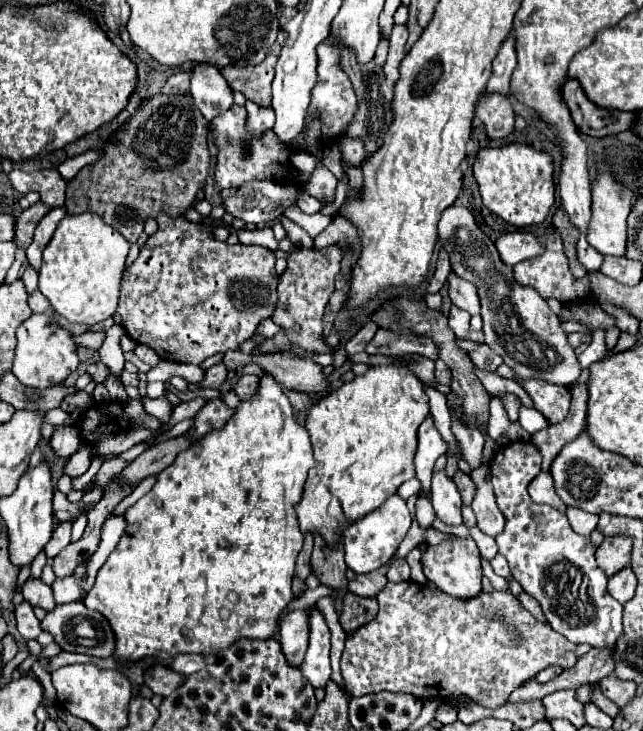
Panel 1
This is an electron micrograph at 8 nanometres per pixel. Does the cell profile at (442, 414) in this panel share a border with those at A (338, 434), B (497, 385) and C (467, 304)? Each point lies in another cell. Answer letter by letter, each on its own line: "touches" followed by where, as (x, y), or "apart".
A: touches (427, 397)
B: apart
C: apart

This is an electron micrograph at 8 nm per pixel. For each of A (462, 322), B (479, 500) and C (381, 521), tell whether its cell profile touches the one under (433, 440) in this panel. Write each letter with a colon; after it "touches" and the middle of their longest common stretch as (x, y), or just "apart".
A: apart
B: apart
C: apart

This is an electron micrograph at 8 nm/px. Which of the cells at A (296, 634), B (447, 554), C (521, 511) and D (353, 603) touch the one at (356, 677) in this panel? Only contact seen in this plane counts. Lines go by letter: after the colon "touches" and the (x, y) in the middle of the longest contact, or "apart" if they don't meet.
A: apart
B: touches (457, 597)
C: touches (561, 633)
D: touches (368, 621)

